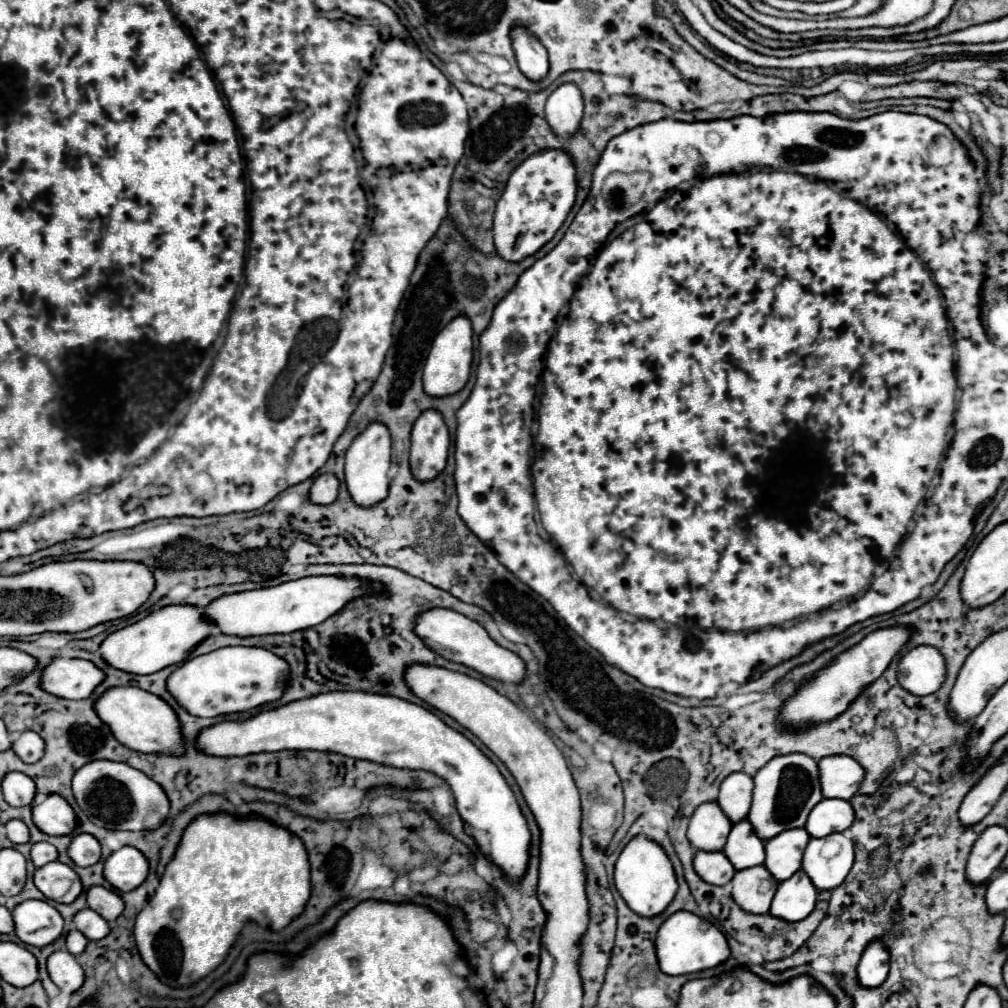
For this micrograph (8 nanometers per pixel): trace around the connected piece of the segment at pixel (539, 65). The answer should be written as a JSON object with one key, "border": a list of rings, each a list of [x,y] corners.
{"border":[[[512,33],[512,45],[520,71],[530,81],[542,81],[548,75],[548,51],[544,45],[536,37],[528,37],[528,33]]]}

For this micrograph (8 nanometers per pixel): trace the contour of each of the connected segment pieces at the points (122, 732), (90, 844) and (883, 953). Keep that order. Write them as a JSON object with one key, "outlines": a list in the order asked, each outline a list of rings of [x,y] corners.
{"outlines":[[[[138,687],[108,689],[108,693],[104,693],[100,701],[96,701],[96,713],[100,713],[100,719],[112,729],[114,737],[132,751],[162,755],[182,755],[186,751],[182,725],[174,709],[158,695],[152,695],[144,689]]],[[[82,833],[82,835],[76,835],[72,839],[72,845],[68,849],[68,855],[72,857],[72,861],[78,865],[78,867],[90,867],[94,863],[100,861],[100,843],[96,837],[88,835],[88,833]]],[[[874,941],[864,953],[858,963],[858,985],[864,989],[880,987],[888,975],[888,951],[880,941]]]]}

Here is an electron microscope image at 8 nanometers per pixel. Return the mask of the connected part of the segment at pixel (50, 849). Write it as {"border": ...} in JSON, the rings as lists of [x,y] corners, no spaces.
{"border":[[[36,843],[32,845],[32,853],[30,853],[30,859],[36,867],[44,867],[46,863],[52,863],[56,861],[56,847],[50,845],[50,843]]]}

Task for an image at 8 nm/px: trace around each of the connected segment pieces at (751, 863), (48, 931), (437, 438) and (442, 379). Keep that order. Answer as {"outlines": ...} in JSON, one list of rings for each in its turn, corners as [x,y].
{"outlines":[[[[740,821],[732,825],[728,843],[724,845],[724,855],[736,871],[756,867],[764,863],[764,843],[756,833],[752,833],[752,825],[748,825],[748,821]]],[[[24,901],[12,911],[16,935],[34,947],[46,947],[62,935],[64,919],[56,907],[46,901]]],[[[434,409],[422,413],[412,427],[412,447],[410,447],[412,475],[422,483],[436,479],[446,467],[448,447],[450,433],[440,413],[436,413]]],[[[456,317],[452,325],[446,325],[434,339],[430,355],[424,365],[424,391],[430,397],[448,397],[464,389],[472,367],[472,325],[464,317]]]]}

